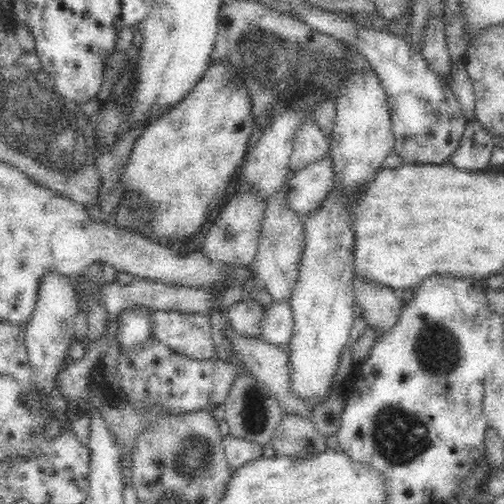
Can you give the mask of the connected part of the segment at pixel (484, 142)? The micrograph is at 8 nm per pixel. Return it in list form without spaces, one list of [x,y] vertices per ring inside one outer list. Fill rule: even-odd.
[[[468,122],[462,130],[456,150],[450,154],[450,158],[446,158],[446,164],[458,170],[482,172],[490,166],[494,150],[496,144],[492,134],[482,124]]]

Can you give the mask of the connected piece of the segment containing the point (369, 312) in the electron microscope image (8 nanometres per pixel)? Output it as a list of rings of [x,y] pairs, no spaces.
[[[354,280],[354,300],[362,308],[366,324],[376,330],[378,340],[394,330],[404,306],[400,292],[362,280]]]

